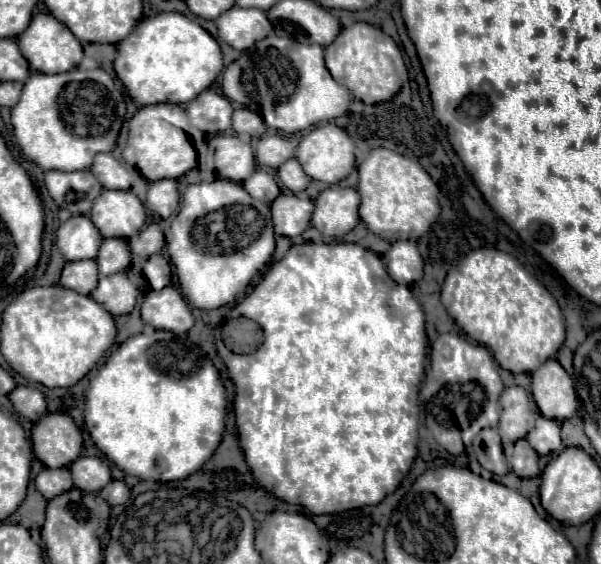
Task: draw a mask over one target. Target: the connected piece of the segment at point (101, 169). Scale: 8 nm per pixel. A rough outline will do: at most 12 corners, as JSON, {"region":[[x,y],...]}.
{"region":[[111,153],[91,171],[105,189],[129,189],[129,171]]}

